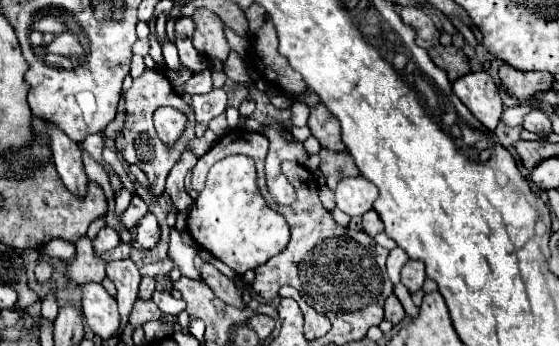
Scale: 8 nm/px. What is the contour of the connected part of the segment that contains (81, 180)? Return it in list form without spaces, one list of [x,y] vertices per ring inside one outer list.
[[[46,123],[48,133],[50,133],[50,149],[52,149],[52,159],[56,165],[56,171],[66,185],[70,193],[76,197],[86,197],[88,193],[88,177],[82,165],[82,153],[78,143],[70,141],[66,133],[62,133],[56,125]]]

